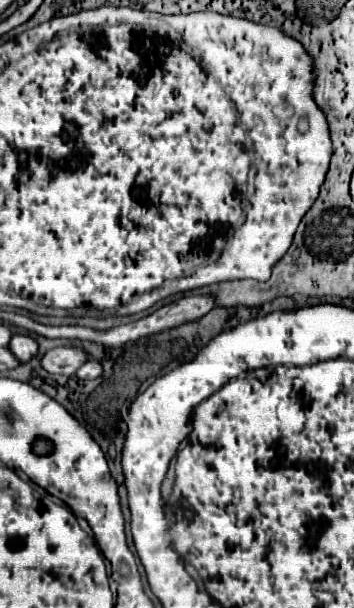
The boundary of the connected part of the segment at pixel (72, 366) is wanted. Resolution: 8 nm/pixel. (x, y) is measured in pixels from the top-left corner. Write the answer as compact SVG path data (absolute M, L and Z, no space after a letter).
M56 347L40 359L44 371L58 375L74 375L82 363L86 363L86 353L76 347Z

